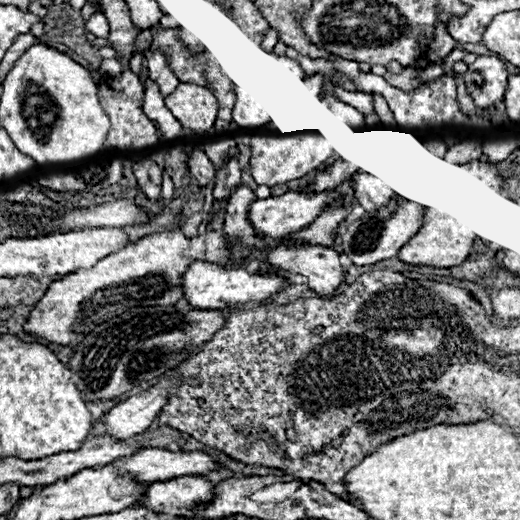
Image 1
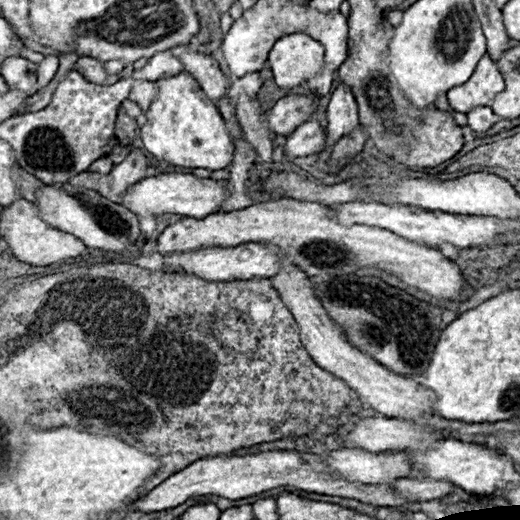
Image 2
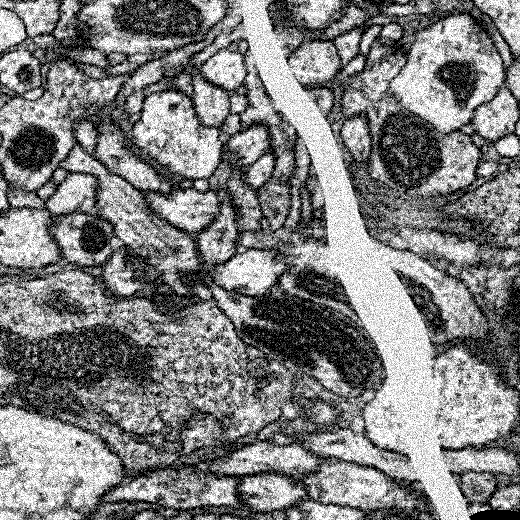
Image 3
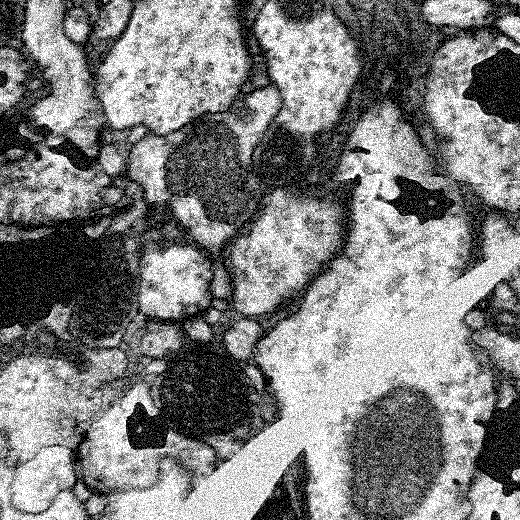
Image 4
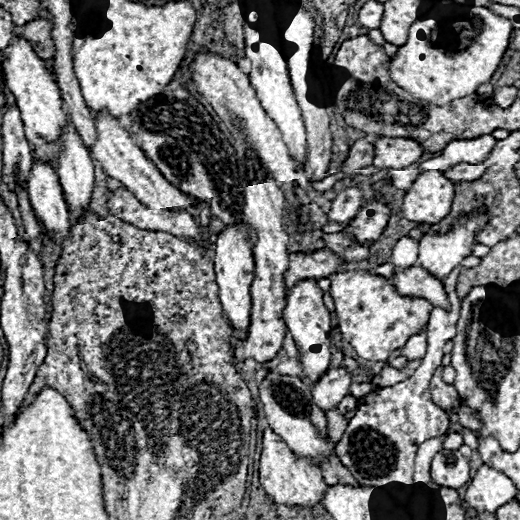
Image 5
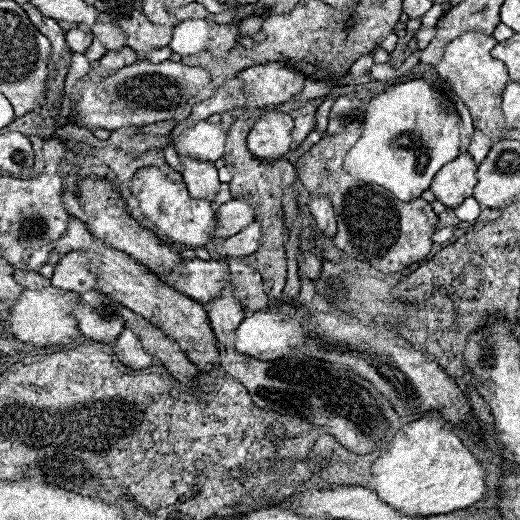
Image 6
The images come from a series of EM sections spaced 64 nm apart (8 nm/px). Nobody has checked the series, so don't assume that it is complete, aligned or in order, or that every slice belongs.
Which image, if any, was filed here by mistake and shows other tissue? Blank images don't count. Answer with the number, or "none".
4

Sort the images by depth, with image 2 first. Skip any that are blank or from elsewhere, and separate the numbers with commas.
2, 5, 1, 3, 6

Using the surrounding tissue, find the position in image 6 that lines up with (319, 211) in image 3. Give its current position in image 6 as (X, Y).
(316, 274)

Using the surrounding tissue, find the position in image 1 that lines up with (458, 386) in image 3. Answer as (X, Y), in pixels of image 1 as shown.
(39, 394)

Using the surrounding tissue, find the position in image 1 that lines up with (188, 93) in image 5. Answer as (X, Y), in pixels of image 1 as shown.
(73, 341)

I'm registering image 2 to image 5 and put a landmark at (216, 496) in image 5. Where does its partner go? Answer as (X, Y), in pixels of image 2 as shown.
(30, 312)

